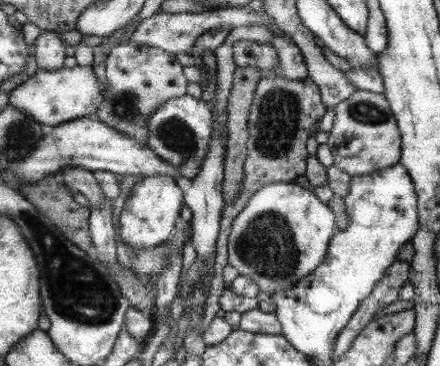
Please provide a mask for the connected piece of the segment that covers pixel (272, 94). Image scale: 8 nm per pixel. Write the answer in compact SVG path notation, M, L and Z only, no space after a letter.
M261 78L255 89L254 99L248 116L249 138L247 141L247 158L244 168L243 188L232 204L224 205L220 220L220 231L217 239L217 250L213 257L214 276L210 281L204 315L198 326L204 332L210 325L220 307L220 300L228 287L222 278L222 271L228 265L228 242L233 231L233 221L242 212L253 195L267 185L276 182L294 182L296 177L305 175L306 171L306 139L314 129L318 119L330 108L324 104L320 87L309 79L294 81L286 78Z

